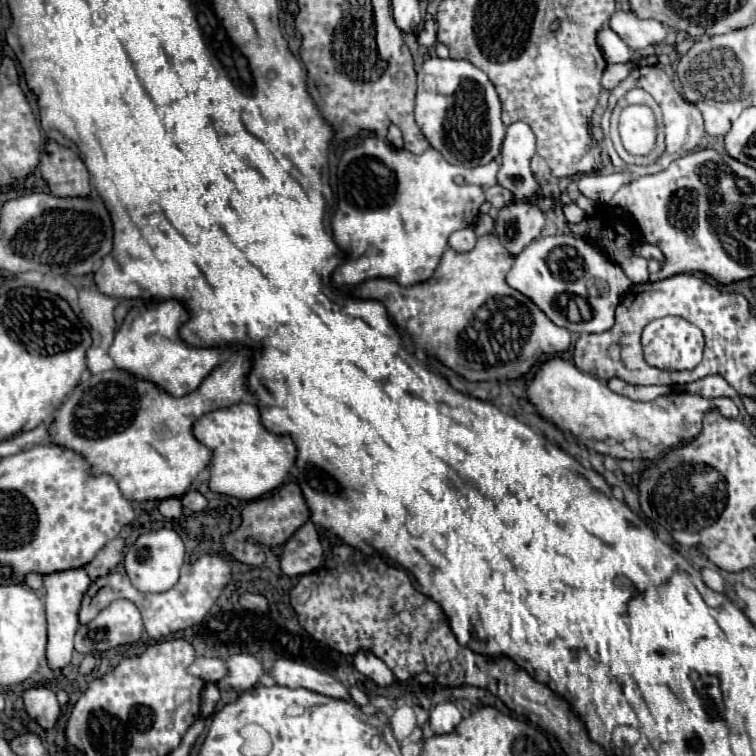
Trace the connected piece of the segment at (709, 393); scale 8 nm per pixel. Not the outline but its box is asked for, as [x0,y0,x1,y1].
[684,375,736,399]

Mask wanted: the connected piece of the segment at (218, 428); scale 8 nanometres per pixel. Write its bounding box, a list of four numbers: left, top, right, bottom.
[192,401,296,501]

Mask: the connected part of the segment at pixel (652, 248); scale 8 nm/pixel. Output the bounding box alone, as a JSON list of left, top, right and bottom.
[634,243,666,261]

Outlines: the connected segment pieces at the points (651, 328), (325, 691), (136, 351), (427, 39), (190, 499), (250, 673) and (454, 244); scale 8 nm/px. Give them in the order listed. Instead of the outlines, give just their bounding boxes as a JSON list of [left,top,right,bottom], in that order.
[[642,317,704,371],[268,659,350,699],[108,301,226,395],[418,19,436,47],[182,491,208,511],[216,653,266,691],[448,227,476,251]]

